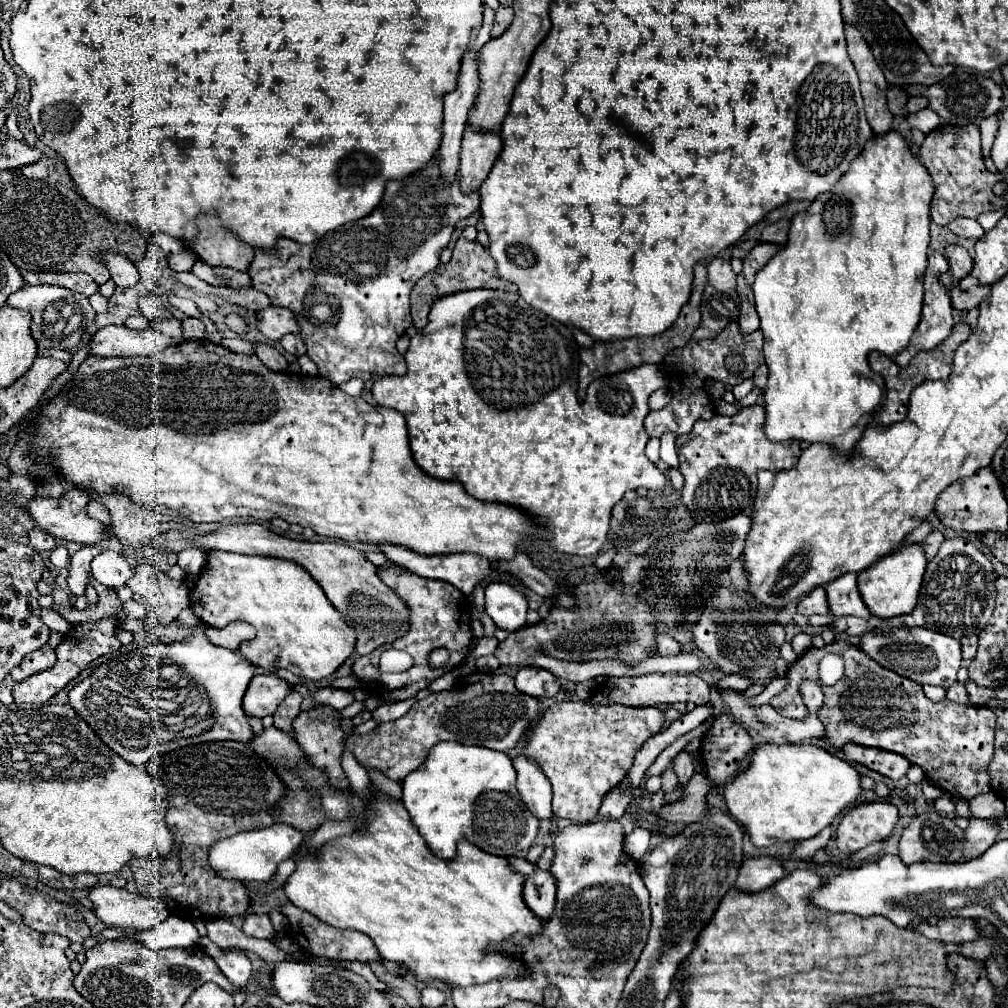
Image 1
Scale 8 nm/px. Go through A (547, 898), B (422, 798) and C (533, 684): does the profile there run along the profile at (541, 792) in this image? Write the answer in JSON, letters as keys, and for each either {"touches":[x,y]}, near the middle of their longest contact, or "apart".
{"A":"apart","B":{"touches":[520,795]},"C":"apart"}

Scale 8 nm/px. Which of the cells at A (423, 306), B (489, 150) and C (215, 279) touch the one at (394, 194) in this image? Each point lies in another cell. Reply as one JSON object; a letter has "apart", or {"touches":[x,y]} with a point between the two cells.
{"A":{"touches":[410,295]},"B":{"touches":[461,188]},"C":{"touches":[250,278]}}

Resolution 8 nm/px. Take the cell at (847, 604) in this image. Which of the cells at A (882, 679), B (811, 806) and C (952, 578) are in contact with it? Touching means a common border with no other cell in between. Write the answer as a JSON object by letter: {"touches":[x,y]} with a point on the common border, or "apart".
{"A":"apart","B":"apart","C":{"touches":[852,615]}}

